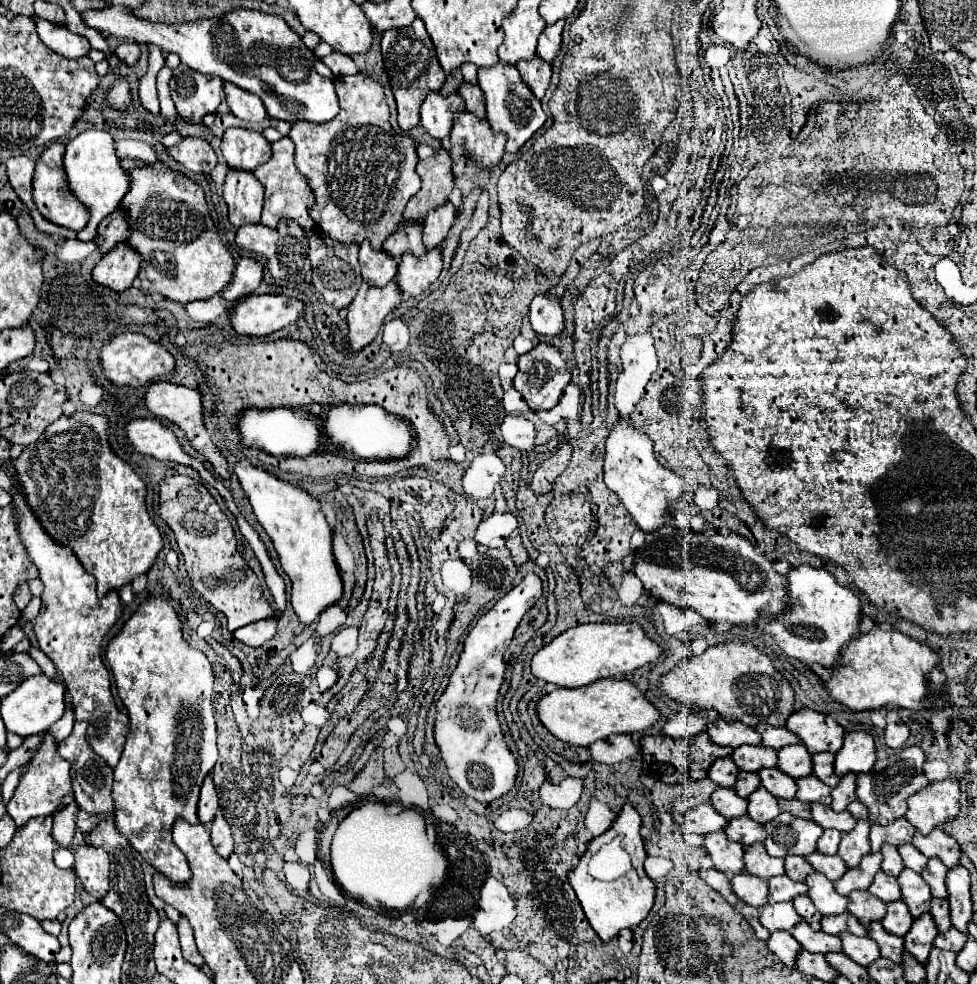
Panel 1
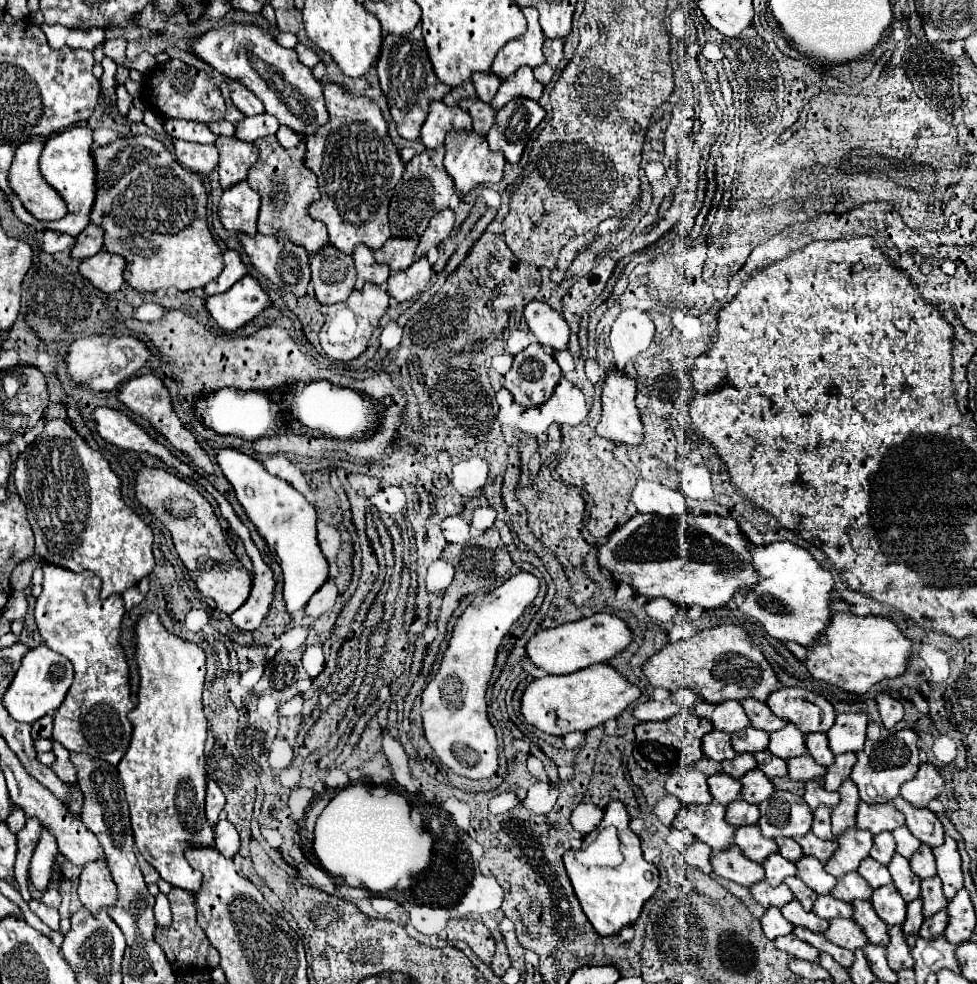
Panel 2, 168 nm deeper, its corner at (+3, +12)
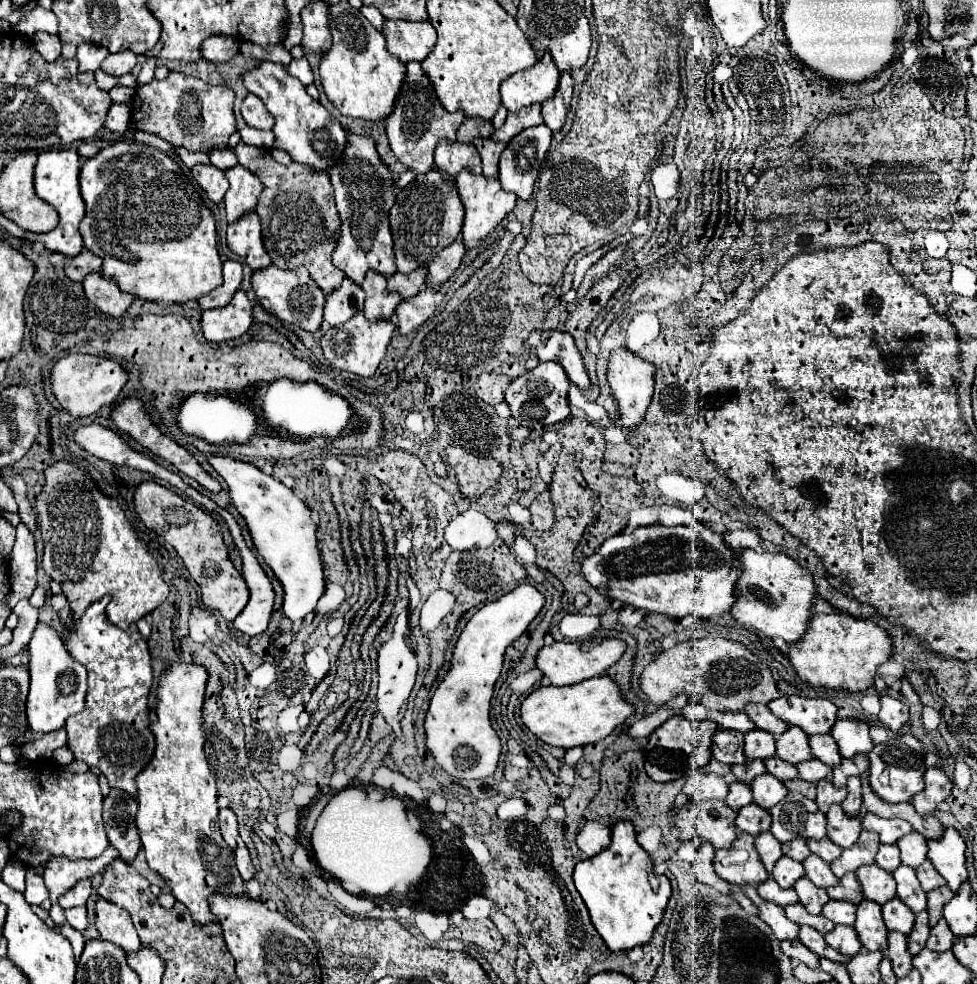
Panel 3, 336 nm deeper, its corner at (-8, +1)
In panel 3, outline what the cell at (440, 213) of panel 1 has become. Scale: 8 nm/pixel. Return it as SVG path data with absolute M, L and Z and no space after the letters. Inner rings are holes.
M461 234L437 254L437 258L429 264L429 274L427 274L427 286L437 286L443 284L453 276L453 272L459 268L461 258L465 254L465 244L461 242Z

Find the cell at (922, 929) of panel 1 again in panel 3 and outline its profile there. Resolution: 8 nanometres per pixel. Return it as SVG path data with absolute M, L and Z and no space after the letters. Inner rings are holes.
M919 912L917 914L913 932L907 938L909 938L909 952L913 956L917 956L925 948L925 942L929 938L929 918L927 918L927 912Z

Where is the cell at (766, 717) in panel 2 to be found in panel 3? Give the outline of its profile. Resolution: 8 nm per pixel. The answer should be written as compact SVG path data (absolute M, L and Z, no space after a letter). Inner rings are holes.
M749 704L745 706L745 714L755 722L757 728L773 734L773 736L781 736L789 726L785 722L781 722L777 716L771 714L771 710L763 704Z

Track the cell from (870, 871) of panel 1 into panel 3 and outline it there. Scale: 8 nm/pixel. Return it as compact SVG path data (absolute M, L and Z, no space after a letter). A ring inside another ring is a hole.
M861 830L859 840L851 848L843 850L843 854L831 864L831 870L837 878L843 878L847 872L855 872L861 866L875 864L877 850L879 850L879 834Z

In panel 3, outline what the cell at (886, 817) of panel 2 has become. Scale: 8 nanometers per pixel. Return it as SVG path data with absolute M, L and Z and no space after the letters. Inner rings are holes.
M867 812L863 816L863 824L861 826L863 826L863 830L877 832L881 836L883 844L895 844L901 836L905 836L905 834L909 834L913 830L911 824L905 822L905 820L899 820L899 818L885 820L885 818L879 818L879 816L871 814L871 812Z

